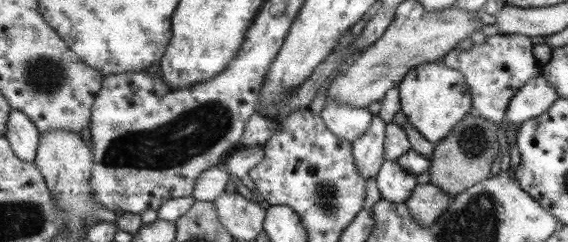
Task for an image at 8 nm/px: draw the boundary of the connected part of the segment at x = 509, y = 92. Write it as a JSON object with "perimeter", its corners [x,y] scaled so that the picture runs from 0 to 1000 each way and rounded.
{"perimeter":[[[871,140],[854,157],[847,182],[833,182],[827,202],[813,207],[806,194],[790,211],[775,252],[787,277],[808,293],[819,318],[829,384],[831,467],[871,508],[886,504],[889,450],[896,417],[908,393],[910,372],[935,322],[949,314],[945,260],[935,227],[935,169],[931,153],[914,140]]]}

